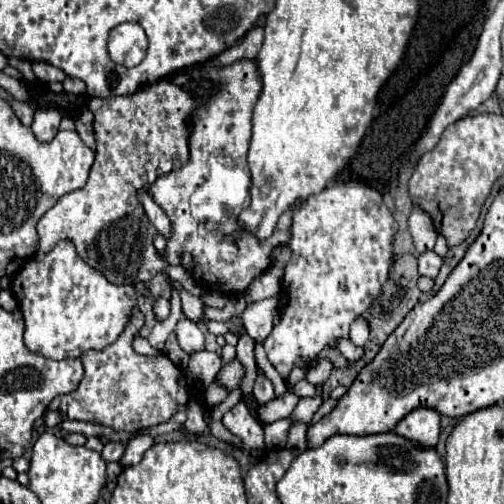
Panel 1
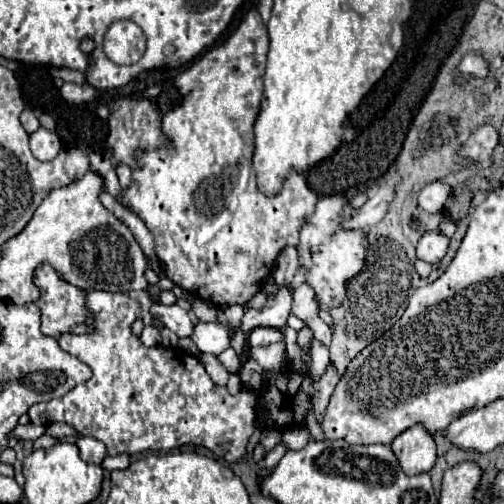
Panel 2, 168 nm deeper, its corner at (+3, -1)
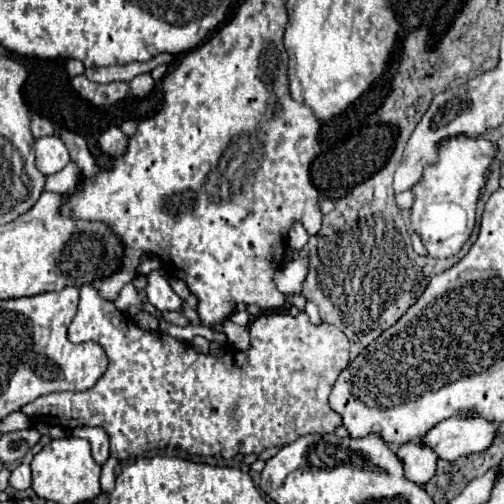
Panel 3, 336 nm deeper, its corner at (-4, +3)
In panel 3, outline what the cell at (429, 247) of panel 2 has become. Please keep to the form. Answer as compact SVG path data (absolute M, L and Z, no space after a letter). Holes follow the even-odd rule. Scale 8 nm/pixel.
M458 134L438 144L438 160L424 168L422 178L414 184L414 204L410 222L414 232L422 238L430 258L448 258L458 254L474 230L476 202L486 184L488 170L494 162L498 146L486 138L470 138Z

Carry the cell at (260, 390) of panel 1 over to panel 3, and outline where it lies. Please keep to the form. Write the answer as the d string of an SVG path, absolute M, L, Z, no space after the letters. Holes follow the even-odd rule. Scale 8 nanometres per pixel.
M294 222L292 224L292 228L290 228L290 234L288 234L288 246L294 250L294 252L298 252L304 244L308 242L308 232L306 232L306 228L302 226L302 222Z

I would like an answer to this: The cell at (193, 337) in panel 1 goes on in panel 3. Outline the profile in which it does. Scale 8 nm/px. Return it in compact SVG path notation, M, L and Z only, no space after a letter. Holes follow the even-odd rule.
M158 268L150 274L146 274L148 278L148 284L146 284L146 294L148 294L148 302L156 308L156 310L176 310L180 312L180 306L182 306L182 300L180 296L170 288L168 284L168 276L166 276L166 270L164 268Z

